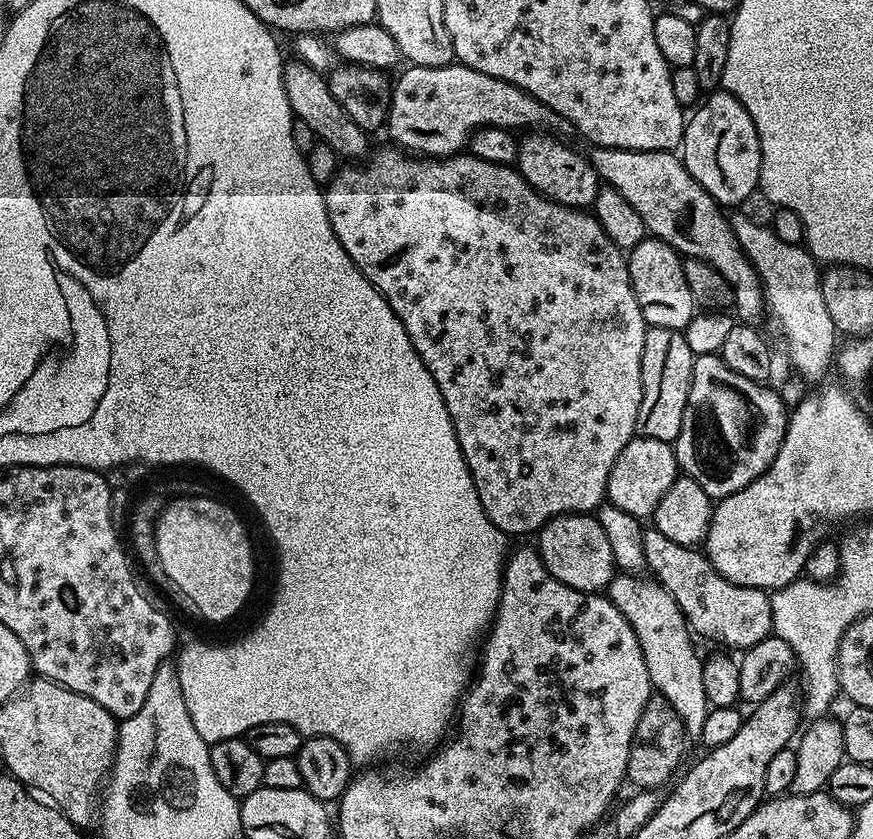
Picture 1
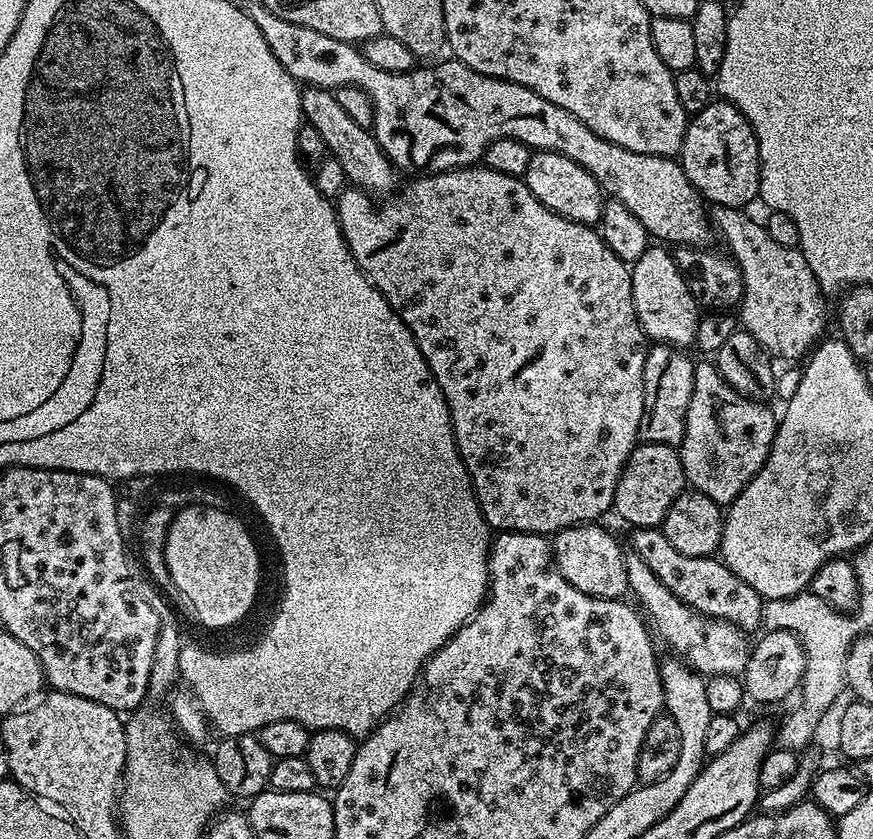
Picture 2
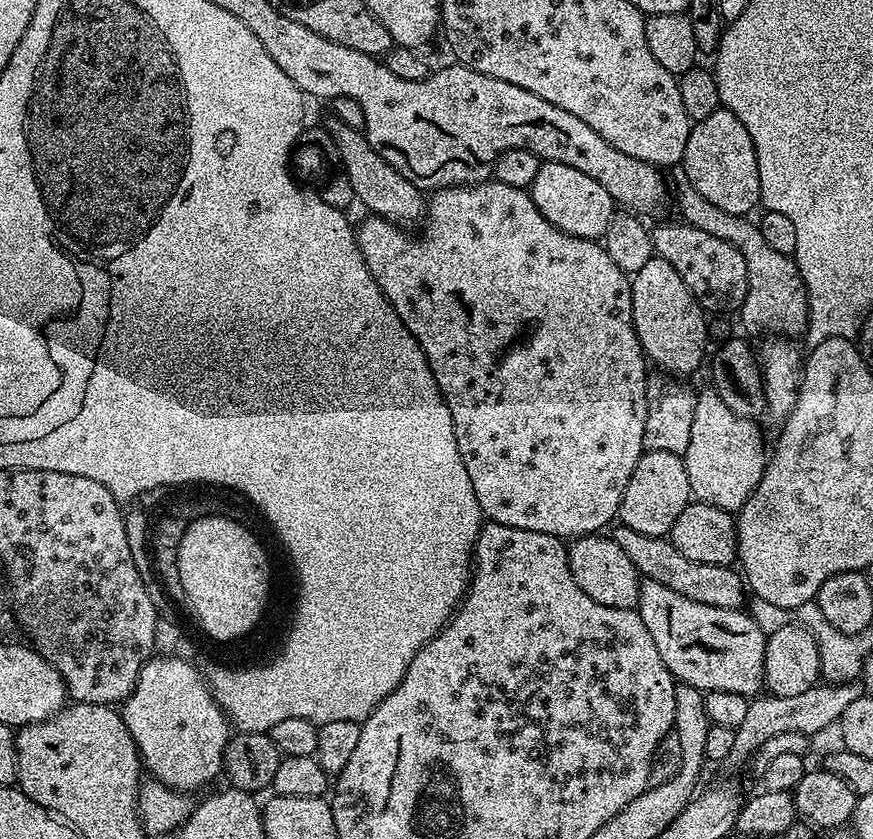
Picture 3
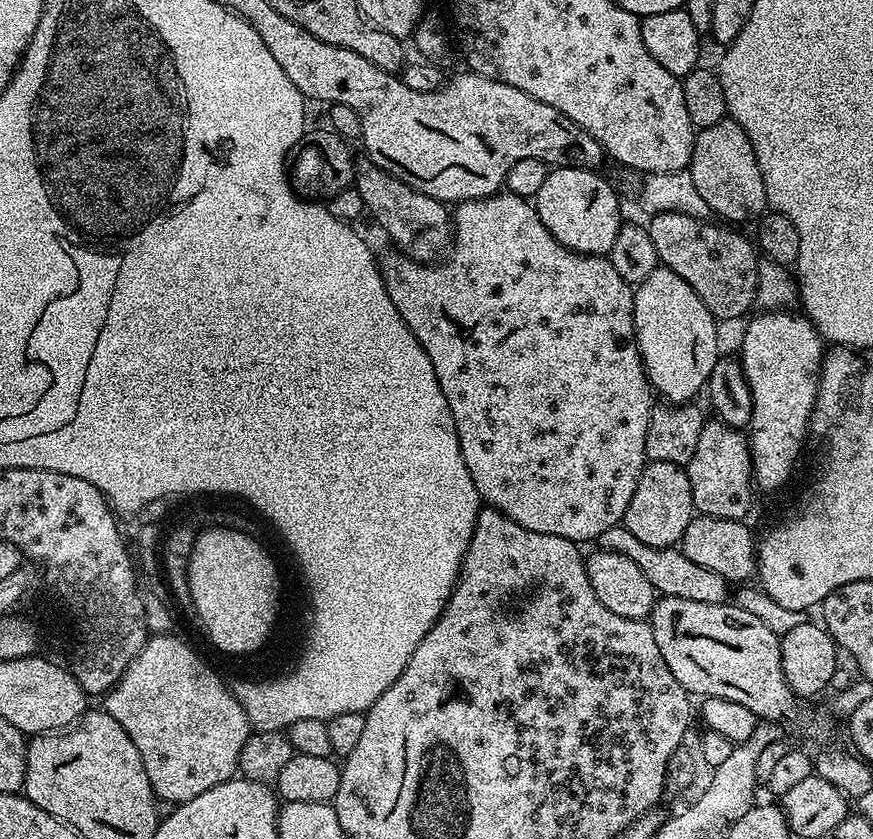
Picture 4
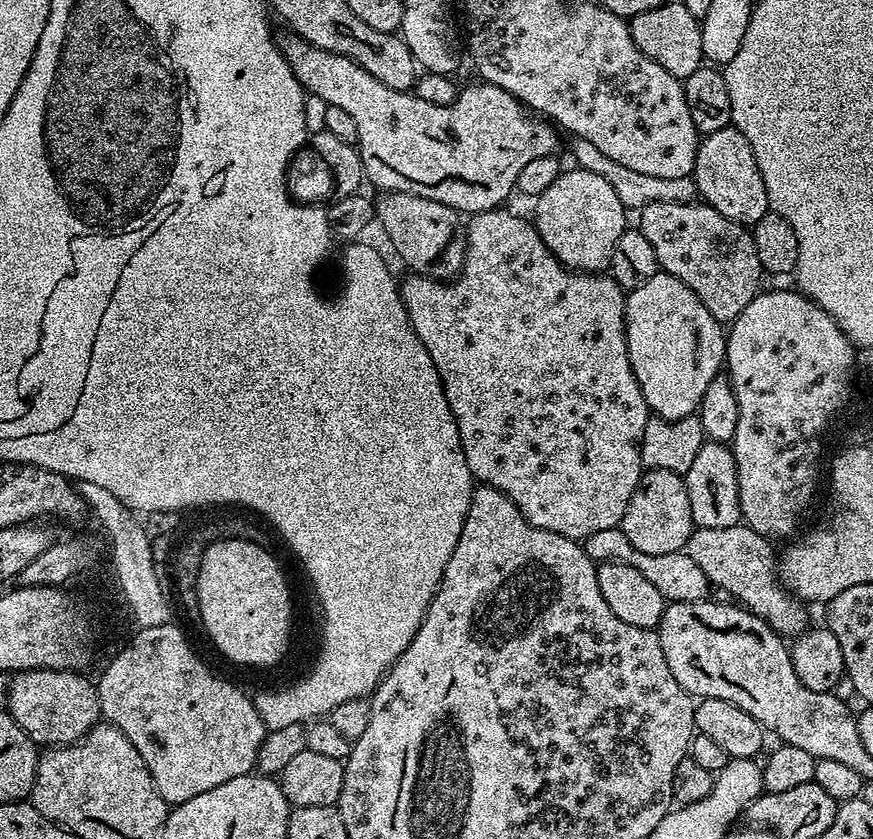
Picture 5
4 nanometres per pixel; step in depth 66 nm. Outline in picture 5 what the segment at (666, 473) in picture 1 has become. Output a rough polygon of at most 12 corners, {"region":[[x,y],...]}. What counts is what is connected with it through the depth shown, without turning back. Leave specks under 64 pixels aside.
{"region":[[653,468],[618,527],[642,554],[685,551],[683,475]]}

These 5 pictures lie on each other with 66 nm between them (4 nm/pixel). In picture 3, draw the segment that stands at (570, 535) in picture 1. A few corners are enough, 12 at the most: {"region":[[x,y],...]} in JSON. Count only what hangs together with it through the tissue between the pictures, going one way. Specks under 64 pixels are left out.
{"region":[[616,539],[568,544],[574,578],[594,602],[635,609],[641,574]]}

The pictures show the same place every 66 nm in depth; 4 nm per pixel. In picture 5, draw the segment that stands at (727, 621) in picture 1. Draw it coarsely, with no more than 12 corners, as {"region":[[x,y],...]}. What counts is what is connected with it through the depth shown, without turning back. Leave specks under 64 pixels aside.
{"region":[[618,526],[582,543],[597,562],[634,566],[665,601],[709,599],[687,550],[642,554]]}

